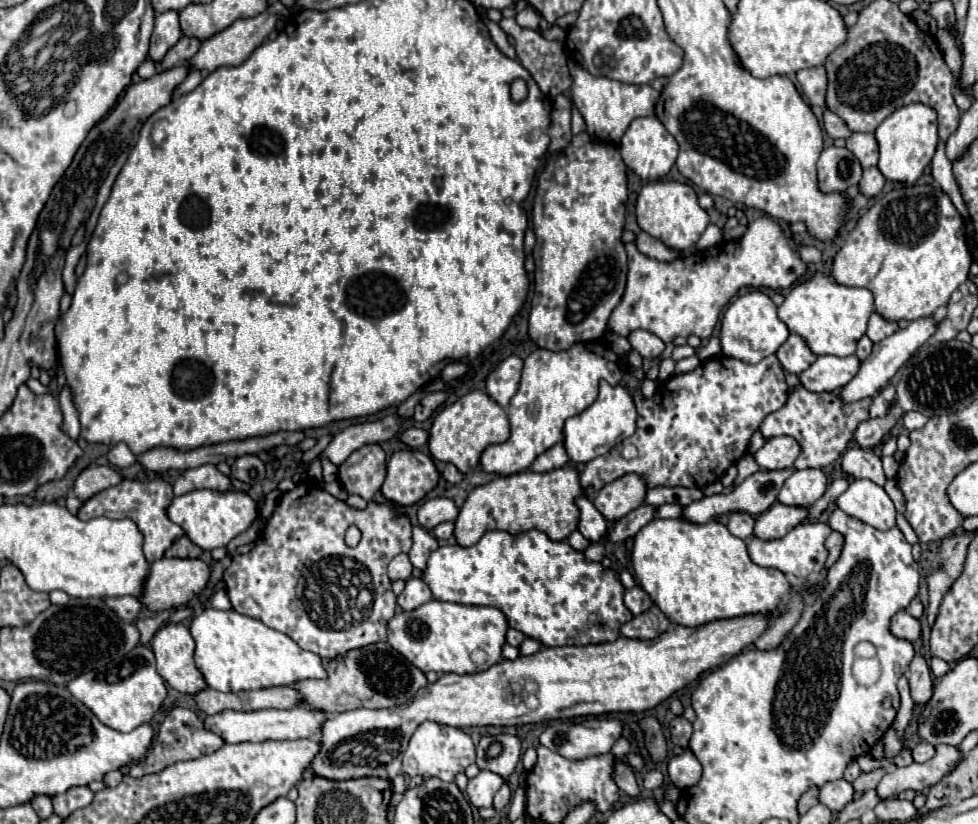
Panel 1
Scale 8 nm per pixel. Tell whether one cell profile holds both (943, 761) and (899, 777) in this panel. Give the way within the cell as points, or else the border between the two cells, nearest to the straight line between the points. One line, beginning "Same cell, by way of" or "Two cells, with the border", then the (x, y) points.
Same cell, by way of (921, 769)

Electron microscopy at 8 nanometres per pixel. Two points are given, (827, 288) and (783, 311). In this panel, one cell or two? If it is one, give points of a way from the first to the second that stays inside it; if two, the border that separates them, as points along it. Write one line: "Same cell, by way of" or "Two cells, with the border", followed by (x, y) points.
Same cell, by way of (821, 299)

